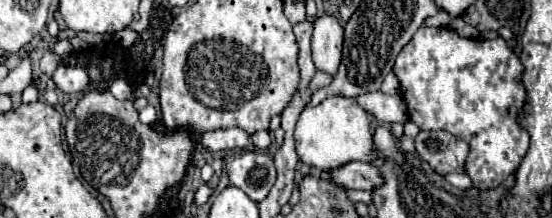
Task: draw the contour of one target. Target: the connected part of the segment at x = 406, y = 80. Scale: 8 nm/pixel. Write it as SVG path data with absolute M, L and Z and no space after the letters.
M421 27L413 39L401 49L395 61L395 75L401 83L401 95L407 103L409 121L423 131L443 129L471 145L467 157L467 173L477 189L495 189L513 175L529 149L529 133L521 127L527 91L521 83L525 73L523 63L507 45L505 39L465 39L447 27Z

